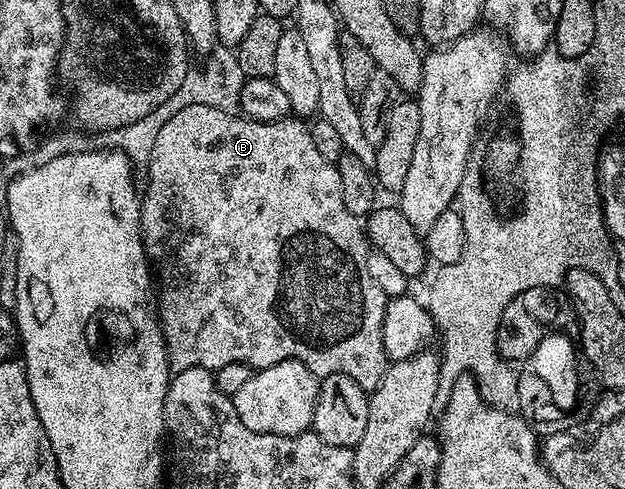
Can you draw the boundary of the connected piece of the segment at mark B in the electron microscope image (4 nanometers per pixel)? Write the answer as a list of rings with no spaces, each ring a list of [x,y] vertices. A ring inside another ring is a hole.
[[[180,105],[177,110],[178,112],[174,116],[169,116],[166,120],[162,119],[159,127],[152,133],[152,144],[147,157],[149,185],[143,188],[143,195],[141,196],[141,237],[143,238],[145,255],[148,256],[152,271],[155,273],[155,284],[157,287],[155,292],[155,311],[158,320],[161,321],[161,333],[165,339],[170,373],[191,370],[192,368],[216,370],[219,366],[229,365],[230,362],[243,362],[256,370],[266,368],[267,366],[275,366],[284,360],[298,360],[307,366],[307,370],[311,370],[311,374],[315,374],[319,378],[324,378],[331,374],[347,374],[347,378],[355,378],[355,382],[359,382],[359,386],[363,391],[370,394],[374,392],[383,378],[385,369],[391,363],[383,350],[383,314],[385,313],[385,301],[387,298],[383,294],[383,290],[379,290],[379,285],[372,280],[371,274],[367,274],[367,258],[371,248],[367,243],[362,221],[358,217],[353,216],[351,210],[347,210],[347,206],[343,206],[343,190],[339,182],[337,166],[327,162],[327,158],[323,158],[323,154],[319,154],[315,141],[311,138],[310,125],[301,118],[286,118],[284,120],[276,120],[275,122],[248,120],[246,116],[242,116],[236,111],[225,111],[222,108],[207,105]]]

